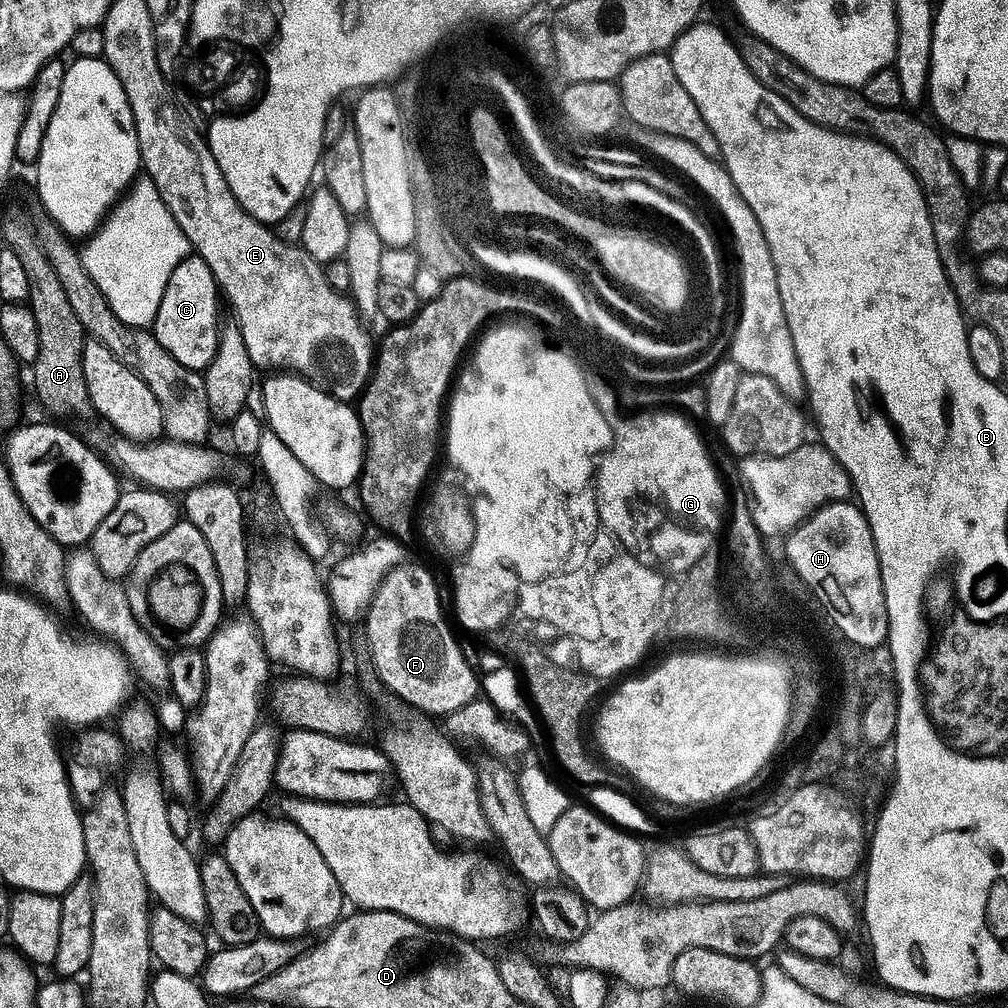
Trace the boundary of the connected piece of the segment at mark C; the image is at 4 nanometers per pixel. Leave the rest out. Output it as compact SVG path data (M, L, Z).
M190 255L180 263L178 270L174 270L174 274L170 274L170 286L166 286L166 294L162 294L162 306L158 306L158 318L154 325L154 333L158 342L169 351L182 364L192 371L204 374L214 362L214 358L218 354L218 346L220 345L220 334L222 331L222 323L220 324L220 300L222 304L222 289L214 278L214 270L210 270L210 266L206 266L206 262L198 255Z

